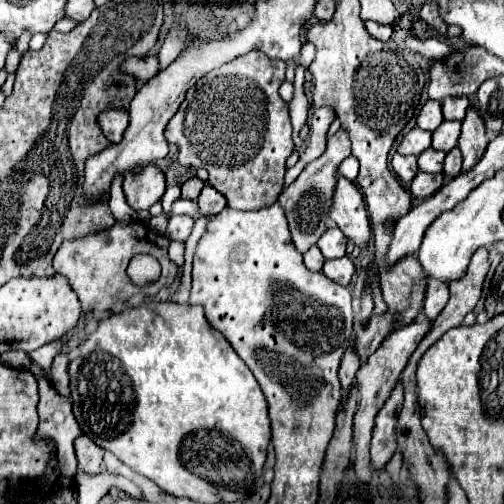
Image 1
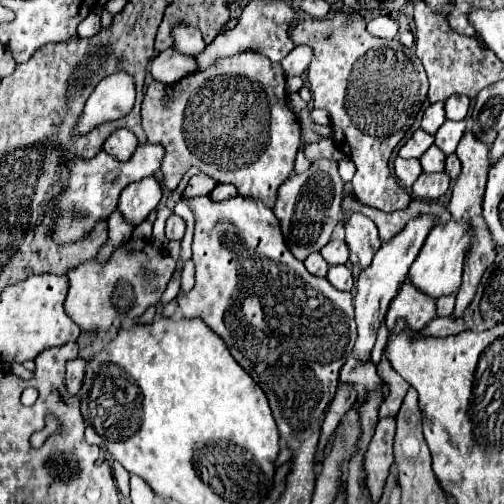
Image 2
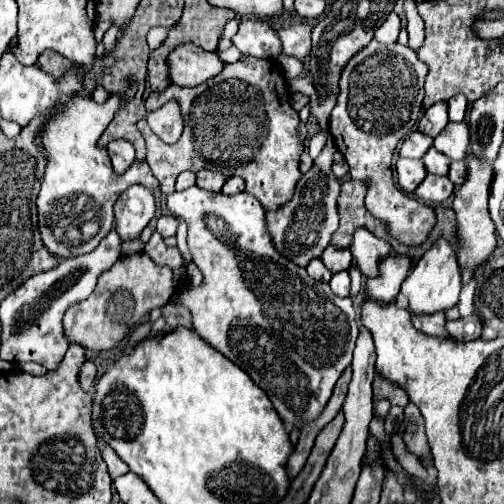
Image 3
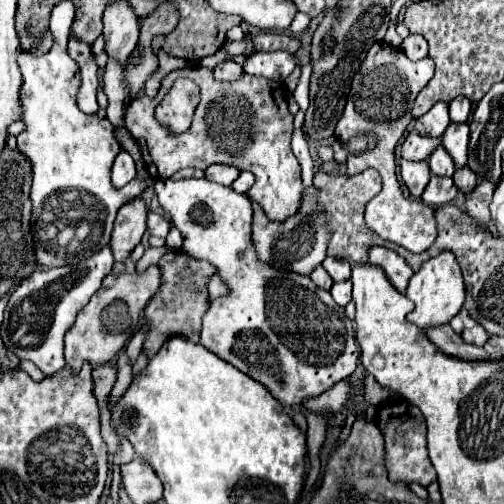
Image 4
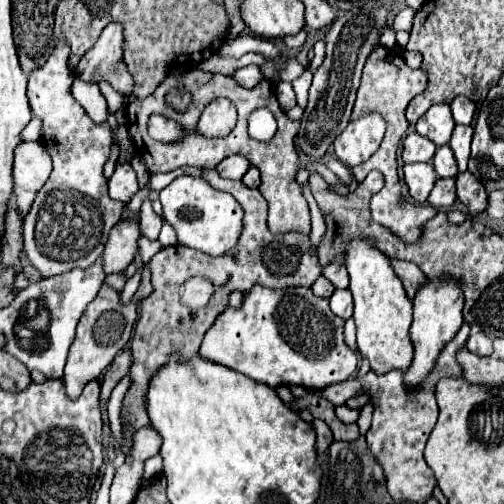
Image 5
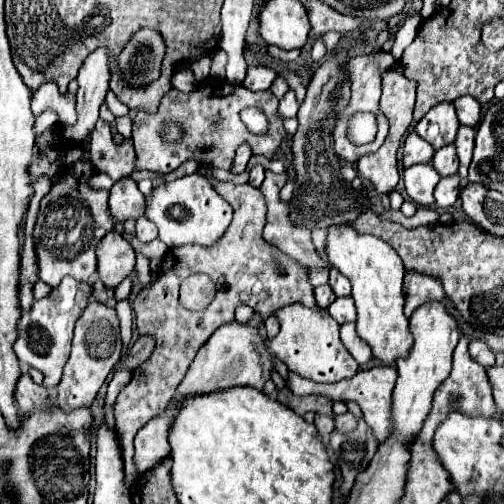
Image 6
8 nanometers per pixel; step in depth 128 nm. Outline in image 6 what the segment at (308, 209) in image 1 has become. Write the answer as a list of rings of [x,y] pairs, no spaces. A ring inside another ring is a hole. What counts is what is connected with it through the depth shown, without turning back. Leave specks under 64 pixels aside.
[[[210,178],[210,182],[214,184],[216,192],[232,206],[232,210],[234,210],[232,224],[228,226],[224,236],[216,244],[212,244],[212,246],[192,244],[192,246],[180,246],[180,248],[168,250],[168,254],[164,256],[158,280],[152,284],[152,288],[142,290],[134,298],[134,302],[132,302],[132,310],[136,314],[136,328],[138,328],[140,336],[144,336],[144,334],[154,336],[156,338],[156,348],[154,348],[152,358],[146,360],[140,368],[134,370],[130,384],[118,394],[116,406],[114,406],[116,430],[120,432],[120,446],[122,446],[122,456],[124,456],[124,472],[126,472],[124,480],[126,480],[126,484],[130,484],[136,478],[136,464],[134,464],[134,436],[136,436],[136,432],[152,416],[158,416],[168,406],[168,400],[170,400],[172,392],[176,392],[176,388],[178,388],[180,380],[184,378],[188,366],[192,364],[198,348],[220,326],[224,326],[224,324],[234,320],[234,310],[238,306],[250,306],[252,310],[256,310],[262,316],[262,320],[272,316],[276,310],[280,310],[284,306],[290,306],[294,302],[298,302],[298,304],[302,304],[306,308],[320,310],[320,308],[316,308],[312,286],[308,284],[308,272],[300,272],[300,268],[296,268],[296,264],[292,264],[292,260],[288,260],[288,256],[284,256],[278,248],[272,248],[270,244],[264,244],[264,240],[262,240],[262,228],[264,228],[264,216],[266,216],[266,202],[264,202],[262,192],[258,188],[254,188],[254,186],[250,186],[250,184],[238,186],[238,184],[230,184],[230,182],[218,182],[214,178]],[[198,272],[202,272],[202,274],[212,278],[212,282],[216,284],[216,296],[210,302],[208,308],[204,308],[200,312],[192,312],[192,310],[186,310],[184,306],[180,306],[178,290],[180,290],[182,280],[186,280],[190,274],[198,274]]]

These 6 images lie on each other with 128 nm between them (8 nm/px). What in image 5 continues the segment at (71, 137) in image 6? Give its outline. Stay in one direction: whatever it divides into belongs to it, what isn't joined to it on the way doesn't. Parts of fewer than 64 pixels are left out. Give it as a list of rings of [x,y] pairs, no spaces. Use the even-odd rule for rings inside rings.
[[[108,24],[90,52],[82,56],[76,68],[76,78],[96,84],[108,82],[114,90],[128,96],[128,92],[132,92],[132,76],[128,76],[128,70],[124,70],[124,60],[120,56],[122,42],[124,36],[120,24]]]

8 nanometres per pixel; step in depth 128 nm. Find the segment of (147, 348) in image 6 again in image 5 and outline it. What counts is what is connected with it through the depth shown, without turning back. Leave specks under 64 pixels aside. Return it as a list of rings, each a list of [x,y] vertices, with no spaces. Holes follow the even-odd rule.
[[[124,350],[120,356],[116,356],[116,360],[114,360],[114,362],[110,364],[110,368],[106,370],[106,374],[104,374],[104,378],[102,378],[102,392],[100,392],[100,404],[102,404],[102,410],[106,410],[110,392],[112,392],[114,386],[128,374],[132,362],[134,362],[132,352],[130,352],[130,350]]]

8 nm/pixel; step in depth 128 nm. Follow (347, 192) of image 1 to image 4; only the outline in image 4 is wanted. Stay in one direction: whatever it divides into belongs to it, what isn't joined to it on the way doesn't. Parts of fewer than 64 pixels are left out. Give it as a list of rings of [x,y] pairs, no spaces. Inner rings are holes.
[[[376,246],[376,248],[370,248],[370,260],[368,262],[382,266],[388,280],[392,282],[392,286],[402,294],[406,292],[408,282],[414,276],[414,270],[406,264],[406,260],[402,256],[398,256],[394,250]]]

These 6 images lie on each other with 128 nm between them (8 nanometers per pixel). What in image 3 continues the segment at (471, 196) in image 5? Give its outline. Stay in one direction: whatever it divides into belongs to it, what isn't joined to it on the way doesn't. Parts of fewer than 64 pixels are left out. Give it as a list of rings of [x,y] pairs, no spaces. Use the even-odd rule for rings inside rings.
[[[452,162],[450,166],[450,172],[448,172],[448,178],[454,182],[454,186],[462,186],[464,180],[466,180],[466,162]]]

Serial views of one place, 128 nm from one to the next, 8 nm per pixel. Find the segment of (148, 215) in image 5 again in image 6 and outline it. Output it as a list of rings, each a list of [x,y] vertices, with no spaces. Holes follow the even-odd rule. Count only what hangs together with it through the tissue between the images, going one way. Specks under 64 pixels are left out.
[[[142,216],[142,218],[136,222],[136,238],[138,238],[142,244],[148,244],[148,242],[152,242],[154,238],[158,238],[156,226],[154,226],[146,216]]]

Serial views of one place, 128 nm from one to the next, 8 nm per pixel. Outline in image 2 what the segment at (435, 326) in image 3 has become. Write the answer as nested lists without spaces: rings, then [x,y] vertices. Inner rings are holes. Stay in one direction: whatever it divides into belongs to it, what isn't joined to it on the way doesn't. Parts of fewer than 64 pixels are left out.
[[[406,279],[404,288],[400,288],[396,300],[392,300],[392,308],[388,310],[388,330],[394,328],[398,318],[404,318],[408,326],[418,332],[426,328],[432,318],[436,318],[436,302],[428,300],[428,296],[420,296],[420,292],[416,292],[416,288],[412,288],[412,284],[408,284]]]

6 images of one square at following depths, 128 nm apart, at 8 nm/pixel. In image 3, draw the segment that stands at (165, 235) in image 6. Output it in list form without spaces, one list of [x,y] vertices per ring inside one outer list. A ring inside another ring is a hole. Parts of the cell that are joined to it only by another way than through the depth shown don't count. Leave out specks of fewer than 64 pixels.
[[[192,186],[192,188],[186,188],[182,192],[172,192],[166,196],[166,206],[168,210],[176,216],[176,218],[182,218],[186,224],[188,224],[188,250],[192,254],[192,262],[200,268],[202,276],[204,276],[204,282],[198,287],[186,287],[180,292],[176,292],[172,296],[172,302],[178,302],[178,304],[184,304],[190,312],[192,312],[192,322],[194,322],[194,328],[196,328],[196,334],[206,340],[208,344],[212,344],[212,348],[216,348],[218,352],[222,352],[228,360],[232,360],[236,366],[240,366],[266,394],[268,398],[272,400],[276,412],[280,414],[280,418],[284,420],[284,424],[288,428],[302,428],[308,420],[314,420],[316,416],[320,416],[320,412],[324,410],[324,404],[328,402],[328,398],[332,396],[332,388],[336,384],[336,380],[340,378],[340,374],[344,372],[346,366],[350,366],[352,362],[352,352],[354,352],[354,346],[356,346],[356,338],[360,334],[360,328],[358,328],[358,322],[356,322],[356,316],[354,316],[354,306],[352,306],[352,300],[350,298],[338,298],[330,288],[328,284],[320,284],[316,280],[312,280],[304,268],[292,264],[290,260],[286,260],[284,256],[280,256],[276,252],[276,248],[272,248],[272,242],[270,242],[270,236],[264,228],[264,208],[252,194],[248,192],[242,192],[242,194],[236,194],[236,196],[226,196],[222,192],[210,192],[210,190],[202,190],[198,186]]]

